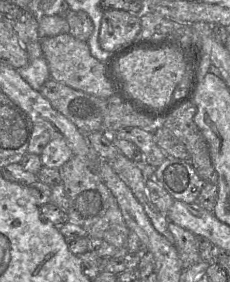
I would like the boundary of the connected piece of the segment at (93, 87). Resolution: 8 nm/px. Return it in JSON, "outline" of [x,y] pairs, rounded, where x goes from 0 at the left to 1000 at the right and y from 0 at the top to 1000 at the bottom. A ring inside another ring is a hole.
{"outline":[[[270,117],[183,135],[174,160],[222,280],[430,348],[483,344],[483,309],[457,277],[443,220],[396,195],[378,149],[339,142],[300,117]]]}

